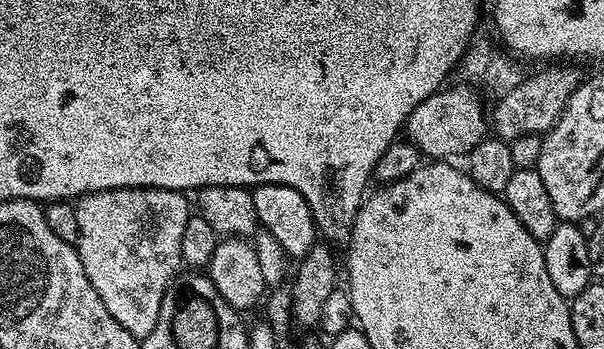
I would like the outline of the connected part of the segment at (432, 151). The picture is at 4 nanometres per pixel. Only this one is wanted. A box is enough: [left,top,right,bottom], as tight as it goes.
[403,84,487,160]

